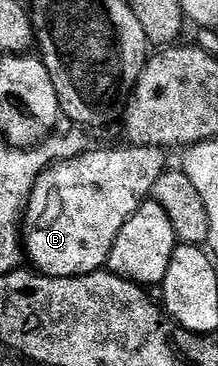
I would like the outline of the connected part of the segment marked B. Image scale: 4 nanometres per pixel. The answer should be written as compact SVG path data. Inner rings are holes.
M123 145L124 147L116 147L113 151L92 151L85 150L83 155L79 155L74 159L61 160L53 164L38 177L38 181L32 190L32 196L28 202L28 209L24 212L24 222L22 224L22 251L33 268L39 271L41 275L49 275L50 277L78 277L79 275L89 275L95 271L101 270L107 264L111 255L111 249L114 247L114 241L118 238L118 233L122 231L122 227L130 221L131 217L149 198L154 189L154 185L158 181L158 177L162 177L166 170L164 164L165 152L159 147L133 147L131 145Z

